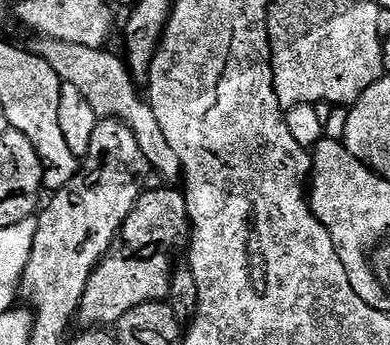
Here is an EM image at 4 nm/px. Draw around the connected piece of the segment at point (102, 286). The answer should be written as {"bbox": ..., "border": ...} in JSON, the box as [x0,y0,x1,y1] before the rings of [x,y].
{"bbox":[77,187,193,326],"border":[[[163,187],[167,188],[155,188],[140,195],[129,218],[125,218],[116,234],[111,249],[93,270],[79,303],[77,320],[83,323],[80,325],[114,326],[133,310],[133,306],[154,300],[166,301],[173,267],[171,252],[188,243],[193,229],[187,213],[186,195],[178,187]]]}

